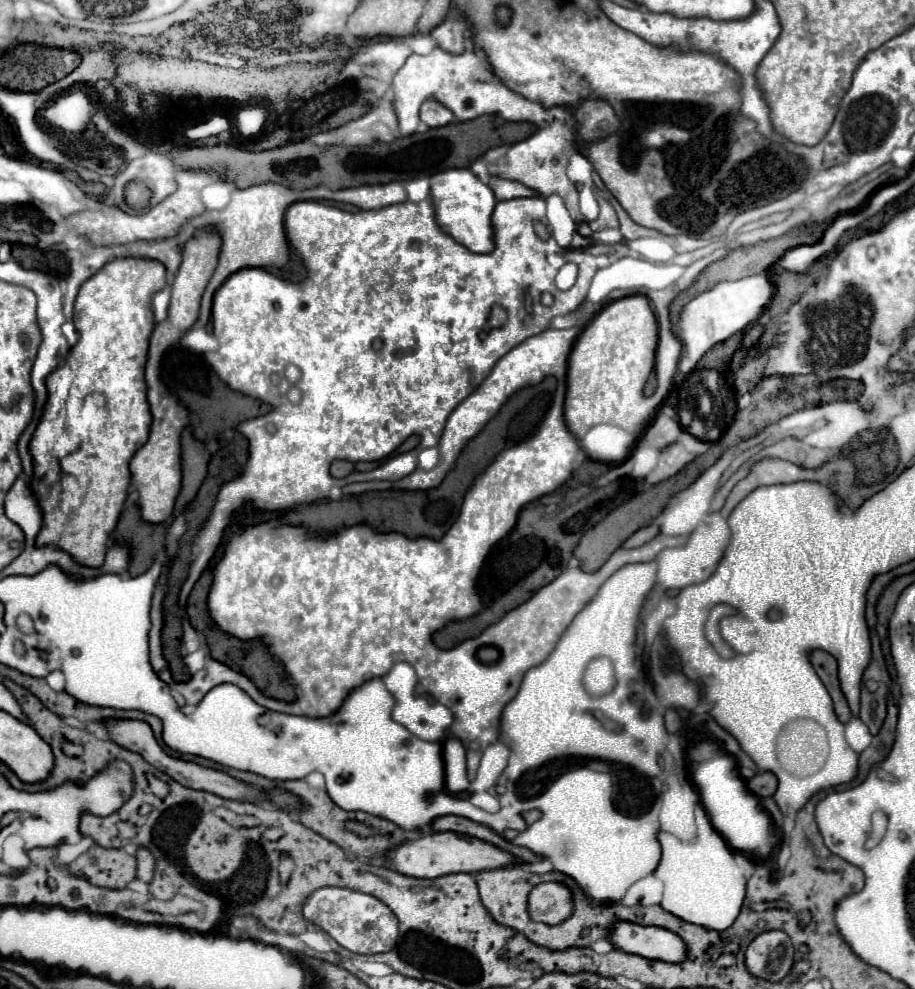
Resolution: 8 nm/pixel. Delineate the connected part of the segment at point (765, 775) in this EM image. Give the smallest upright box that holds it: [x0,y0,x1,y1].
[746,771,778,799]

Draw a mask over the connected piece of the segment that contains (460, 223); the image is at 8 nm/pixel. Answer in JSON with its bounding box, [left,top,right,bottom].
[430,169,496,253]

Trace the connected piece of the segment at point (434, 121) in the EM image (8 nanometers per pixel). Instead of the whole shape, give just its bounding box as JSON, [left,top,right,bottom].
[420,101,454,127]

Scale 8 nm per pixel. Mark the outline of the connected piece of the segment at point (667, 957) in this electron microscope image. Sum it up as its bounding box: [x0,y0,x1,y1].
[610,921,688,963]

